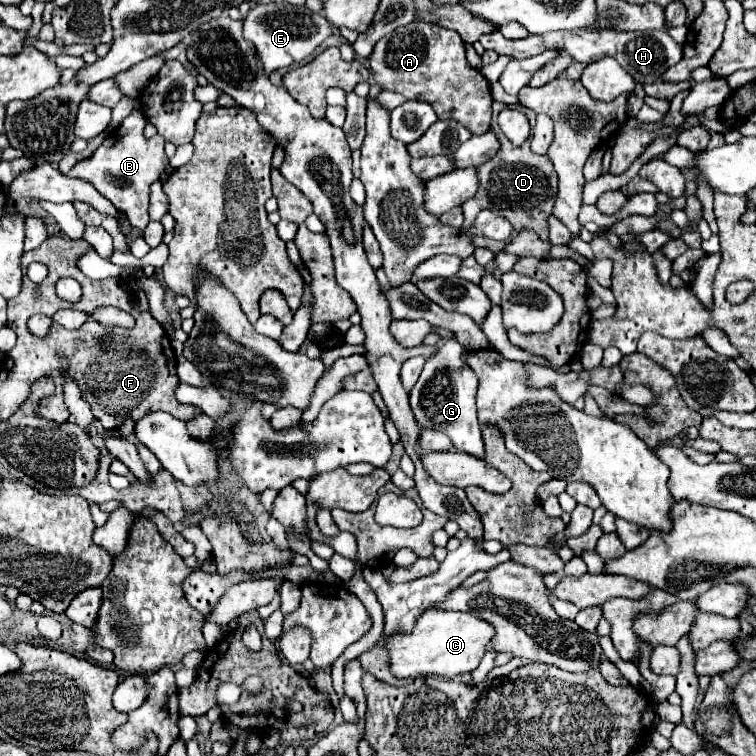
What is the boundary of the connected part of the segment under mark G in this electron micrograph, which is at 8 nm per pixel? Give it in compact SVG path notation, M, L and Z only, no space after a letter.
M449 339L437 345L437 353L427 359L421 377L417 379L409 393L409 405L421 427L441 431L449 435L455 449L475 457L483 457L485 451L475 409L477 375L461 361L461 353L467 353L467 349L461 347L457 339Z

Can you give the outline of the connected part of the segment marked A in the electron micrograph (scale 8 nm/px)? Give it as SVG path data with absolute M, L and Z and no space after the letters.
M417 19L379 39L369 55L368 65L383 89L397 91L405 99L425 101L439 119L455 119L469 127L471 133L489 131L493 103L489 81L467 63L465 43L451 29Z

